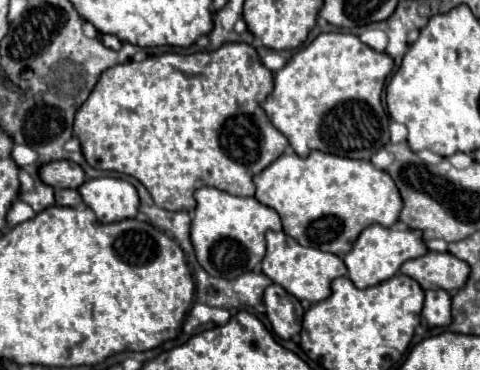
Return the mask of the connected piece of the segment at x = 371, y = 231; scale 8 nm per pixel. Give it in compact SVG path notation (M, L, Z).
M380 224L368 226L354 242L352 250L344 254L344 264L348 268L348 278L354 282L356 288L368 288L376 286L388 278L392 278L402 262L418 258L426 254L426 246L422 244L422 234L416 230L394 230L394 228L384 228Z

